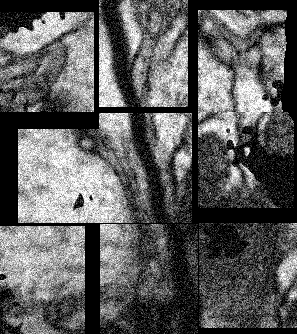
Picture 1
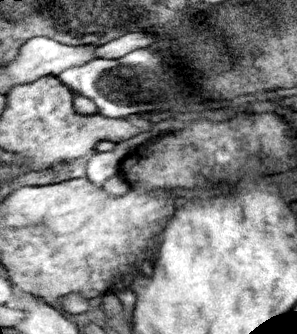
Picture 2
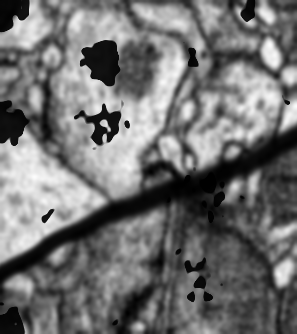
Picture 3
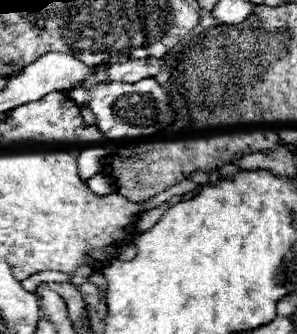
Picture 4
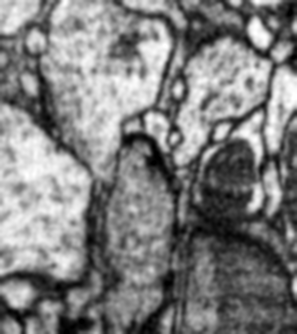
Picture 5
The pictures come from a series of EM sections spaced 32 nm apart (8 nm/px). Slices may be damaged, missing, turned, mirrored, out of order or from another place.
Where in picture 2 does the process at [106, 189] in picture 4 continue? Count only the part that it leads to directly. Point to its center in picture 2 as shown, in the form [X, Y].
[115, 185]

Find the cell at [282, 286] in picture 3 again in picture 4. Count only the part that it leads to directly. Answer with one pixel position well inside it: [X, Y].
[230, 9]

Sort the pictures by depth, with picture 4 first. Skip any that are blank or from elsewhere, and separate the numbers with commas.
4, 1, 2, 5, 3

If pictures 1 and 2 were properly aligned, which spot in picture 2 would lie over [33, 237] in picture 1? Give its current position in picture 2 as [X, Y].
[248, 260]

